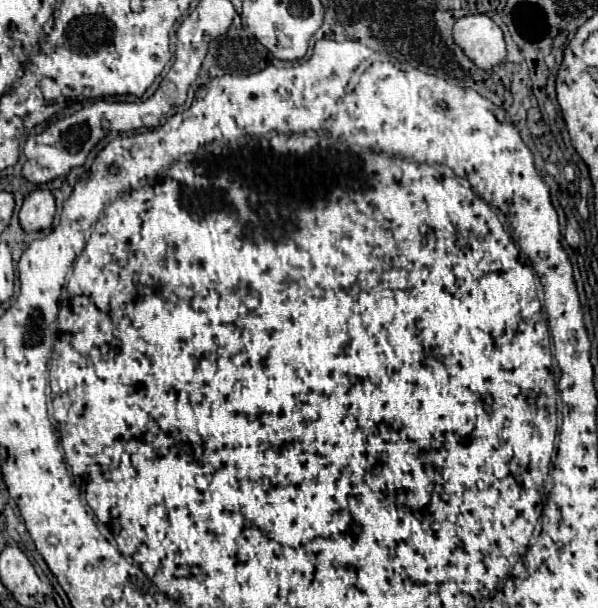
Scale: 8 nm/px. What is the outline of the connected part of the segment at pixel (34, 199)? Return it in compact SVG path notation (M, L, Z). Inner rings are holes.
M38 188L24 198L22 210L18 214L20 226L24 228L24 232L46 230L52 226L54 212L56 212L56 206L54 206L52 192Z

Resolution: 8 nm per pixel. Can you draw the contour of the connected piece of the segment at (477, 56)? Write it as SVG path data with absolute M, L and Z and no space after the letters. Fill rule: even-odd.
M486 14L458 18L454 24L454 42L482 70L490 70L506 60L504 34Z

